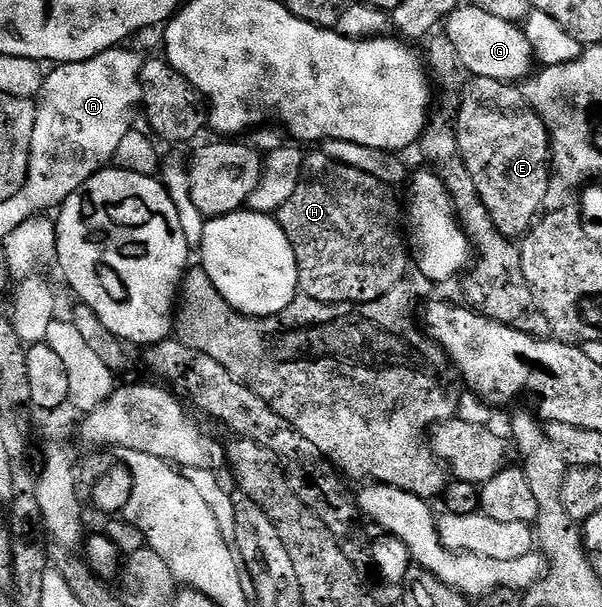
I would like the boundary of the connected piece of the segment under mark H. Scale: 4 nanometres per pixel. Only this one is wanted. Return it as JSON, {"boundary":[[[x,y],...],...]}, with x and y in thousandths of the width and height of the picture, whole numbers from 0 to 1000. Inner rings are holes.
{"boundary":[[[535,247],[525,250],[513,249],[505,259],[502,273],[502,293],[495,300],[495,313],[488,313],[488,321],[475,331],[475,339],[468,339],[462,351],[462,361],[475,392],[482,392],[482,405],[488,412],[488,425],[495,438],[495,458],[498,460],[497,479],[503,486],[522,491],[537,501],[606,501],[621,498],[628,491],[640,488],[654,471],[661,471],[673,460],[678,442],[681,448],[681,417],[674,400],[674,382],[668,374],[668,336],[658,331],[658,323],[650,308],[628,293],[615,293],[615,287],[601,287],[601,280],[588,280],[588,273],[568,273],[568,267],[555,267]]]}

